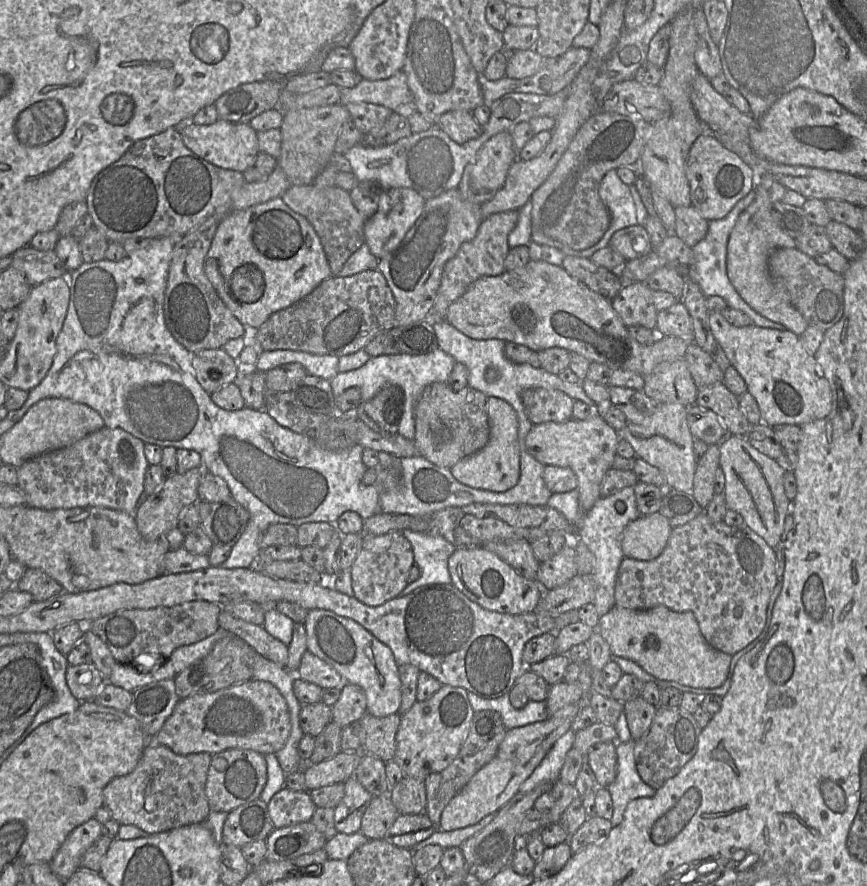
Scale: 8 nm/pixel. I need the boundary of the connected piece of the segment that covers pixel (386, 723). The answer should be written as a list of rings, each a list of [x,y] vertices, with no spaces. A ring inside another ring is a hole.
[[[366,713],[360,721],[363,727],[364,753],[376,756],[384,762],[393,761],[401,715],[378,718]]]

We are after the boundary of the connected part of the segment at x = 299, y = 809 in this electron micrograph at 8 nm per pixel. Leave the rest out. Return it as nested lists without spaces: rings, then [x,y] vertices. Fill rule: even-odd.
[[[286,787],[277,792],[268,803],[274,828],[309,822],[316,808],[308,791],[293,791]]]

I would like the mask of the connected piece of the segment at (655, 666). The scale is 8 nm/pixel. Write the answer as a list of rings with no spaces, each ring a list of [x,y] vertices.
[[[615,605],[601,616],[597,629],[613,656],[638,664],[661,680],[676,681],[696,688],[717,688],[730,675],[732,655],[713,648],[701,633],[695,615],[660,605],[648,610],[631,610]]]

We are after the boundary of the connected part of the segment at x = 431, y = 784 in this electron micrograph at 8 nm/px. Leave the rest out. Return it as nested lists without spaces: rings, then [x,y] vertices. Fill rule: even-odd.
[[[499,731],[481,751],[474,755],[457,757],[444,770],[433,773],[425,779],[426,814],[437,828],[447,804],[495,757],[505,733],[506,731]]]

